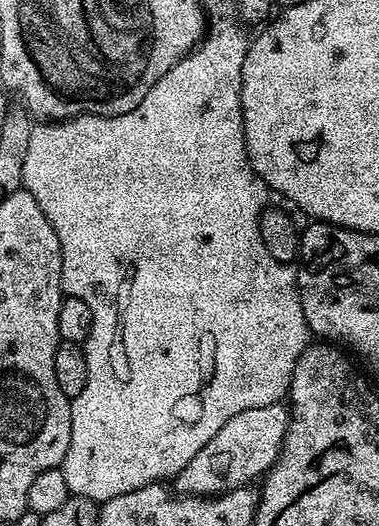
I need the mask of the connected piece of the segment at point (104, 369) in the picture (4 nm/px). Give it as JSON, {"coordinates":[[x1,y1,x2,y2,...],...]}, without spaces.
{"coordinates":[[217,18,214,22,212,19,205,37,201,39,198,46,186,58,179,60,179,64,175,64,170,68,153,85,151,92,147,92,147,96,143,96,143,100,139,100,139,104,135,104,135,108,131,112,110,114,108,116,103,114,79,114,76,118,49,120,44,124,34,125,31,140,27,140,27,156,23,159,22,187,27,192,31,192,31,196,35,196,35,204,39,204,39,208,43,208,43,216,47,216,51,228,55,228,55,236,59,236,62,291,70,298,87,300,88,306,91,307,91,332,89,333,89,339,83,343,85,355,87,356,87,388,83,388,83,392,79,392,79,396,75,396,71,400,71,444,67,448,67,456,61,462,59,469,63,472,63,480,67,480,70,495,89,498,92,502,98,504,111,500,115,496,123,496,123,492,135,492,135,488,143,488,152,482,176,479,177,473,183,468,187,468,191,456,195,456,195,452,199,452,199,448,203,448,203,444,207,444,207,440,211,440,211,436,215,436,215,432,219,432,219,428,223,428,223,424,227,424,227,420,231,420,231,416,235,416,239,412,247,412,247,408,263,408,263,404,281,402,288,395,291,376,295,372,295,364,305,347,310,345,311,342,309,325,303,316,301,297,297,291,297,271,290,263,275,260,275,256,271,256,271,252,267,252,257,227,257,218,253,216,249,218,249,178,254,177,254,172,253,165,250,164,249,157,245,151,241,133,241,125,243,124,241,73,243,72,243,60,249,51,250,39,245,38,244,32,240,30,242,27,239,25,238,19,233,18]]}

